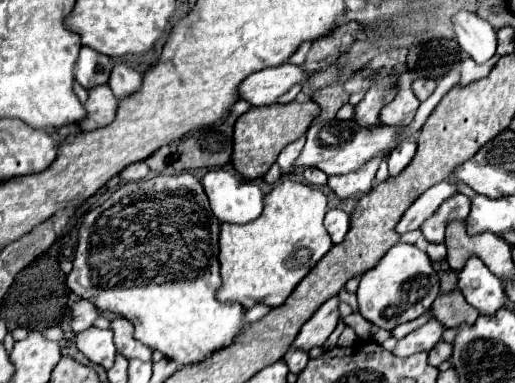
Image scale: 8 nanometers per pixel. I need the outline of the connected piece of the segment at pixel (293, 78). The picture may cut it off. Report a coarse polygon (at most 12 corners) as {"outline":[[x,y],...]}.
{"outline":[[301,65],[251,73],[237,89],[253,107],[277,101],[309,75]]}

